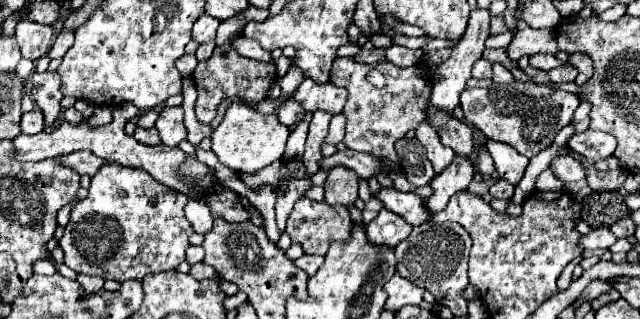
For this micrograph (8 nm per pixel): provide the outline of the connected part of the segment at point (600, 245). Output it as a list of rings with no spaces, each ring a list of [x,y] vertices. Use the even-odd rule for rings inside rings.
[[[599,227],[599,229],[593,229],[589,235],[581,237],[581,247],[591,249],[591,251],[609,249],[615,241],[617,241],[617,237],[611,233],[609,227]]]

